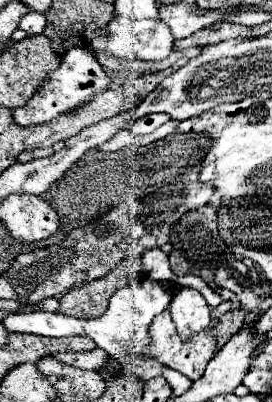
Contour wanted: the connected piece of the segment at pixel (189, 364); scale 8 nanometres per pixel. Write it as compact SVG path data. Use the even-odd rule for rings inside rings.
M162 311L160 315L156 315L156 319L150 325L150 335L152 335L152 345L146 349L146 353L156 357L162 365L168 365L168 367L180 371L182 375L186 375L192 381L202 377L208 361L214 357L214 351L216 351L216 337L212 333L212 327L202 331L202 333L198 333L198 335L194 335L192 339L184 341L184 339L178 337L176 327L174 327L172 317L170 317L168 311Z

